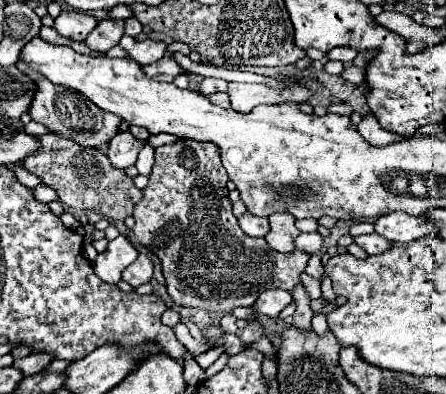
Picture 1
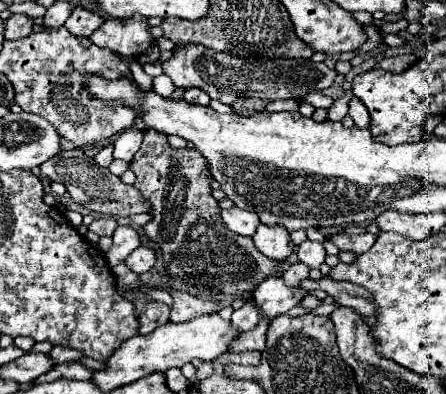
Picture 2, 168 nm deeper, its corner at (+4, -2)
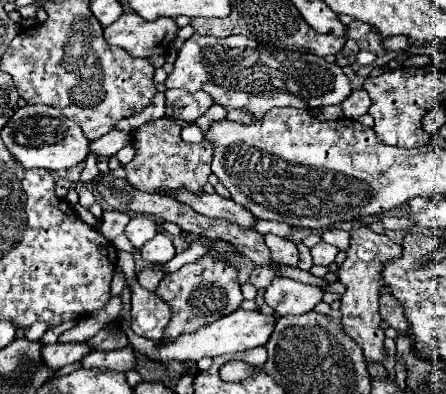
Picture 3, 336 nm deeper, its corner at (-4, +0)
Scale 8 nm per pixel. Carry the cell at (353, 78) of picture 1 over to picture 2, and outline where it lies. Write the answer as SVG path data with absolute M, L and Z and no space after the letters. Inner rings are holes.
M202 45L176 49L174 57L160 65L176 87L200 87L212 99L226 105L232 105L238 97L260 97L268 101L302 99L308 91L322 91L330 87L338 75L324 63L312 63L310 59L240 59Z

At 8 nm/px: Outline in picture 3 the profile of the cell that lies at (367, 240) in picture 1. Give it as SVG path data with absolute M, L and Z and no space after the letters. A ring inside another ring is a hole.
M326 229L322 233L322 241L338 247L340 251L346 251L350 245L350 235L348 235L348 231L342 231L342 229Z

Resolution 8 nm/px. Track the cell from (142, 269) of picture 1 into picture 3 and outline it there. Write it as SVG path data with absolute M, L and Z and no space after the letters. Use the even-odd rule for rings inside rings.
M156 233L154 239L142 245L142 259L148 263L168 263L176 255L172 239L164 233Z

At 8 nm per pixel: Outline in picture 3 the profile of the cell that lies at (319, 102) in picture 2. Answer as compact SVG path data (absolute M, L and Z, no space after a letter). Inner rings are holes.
M354 89L354 91L350 93L350 97L348 97L340 107L342 107L342 111L344 111L344 115L346 115L348 119L358 119L358 117L362 117L364 113L368 113L370 97L368 97L368 93L366 93L364 89Z

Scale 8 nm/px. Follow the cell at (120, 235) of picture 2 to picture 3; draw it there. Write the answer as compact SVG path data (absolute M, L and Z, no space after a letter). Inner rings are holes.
M140 215L132 217L130 223L128 223L126 229L124 229L124 235L132 241L132 245L134 245L136 249L140 249L140 247L142 247L146 241L150 241L156 233L158 233L158 223L156 223L154 219L150 219L150 217L140 217Z

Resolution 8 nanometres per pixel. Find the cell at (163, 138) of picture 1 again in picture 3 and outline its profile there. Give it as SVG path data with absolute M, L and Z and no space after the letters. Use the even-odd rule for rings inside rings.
M188 125L188 127L182 129L182 139L184 139L186 143L200 143L200 141L204 139L204 135L200 133L198 125Z

